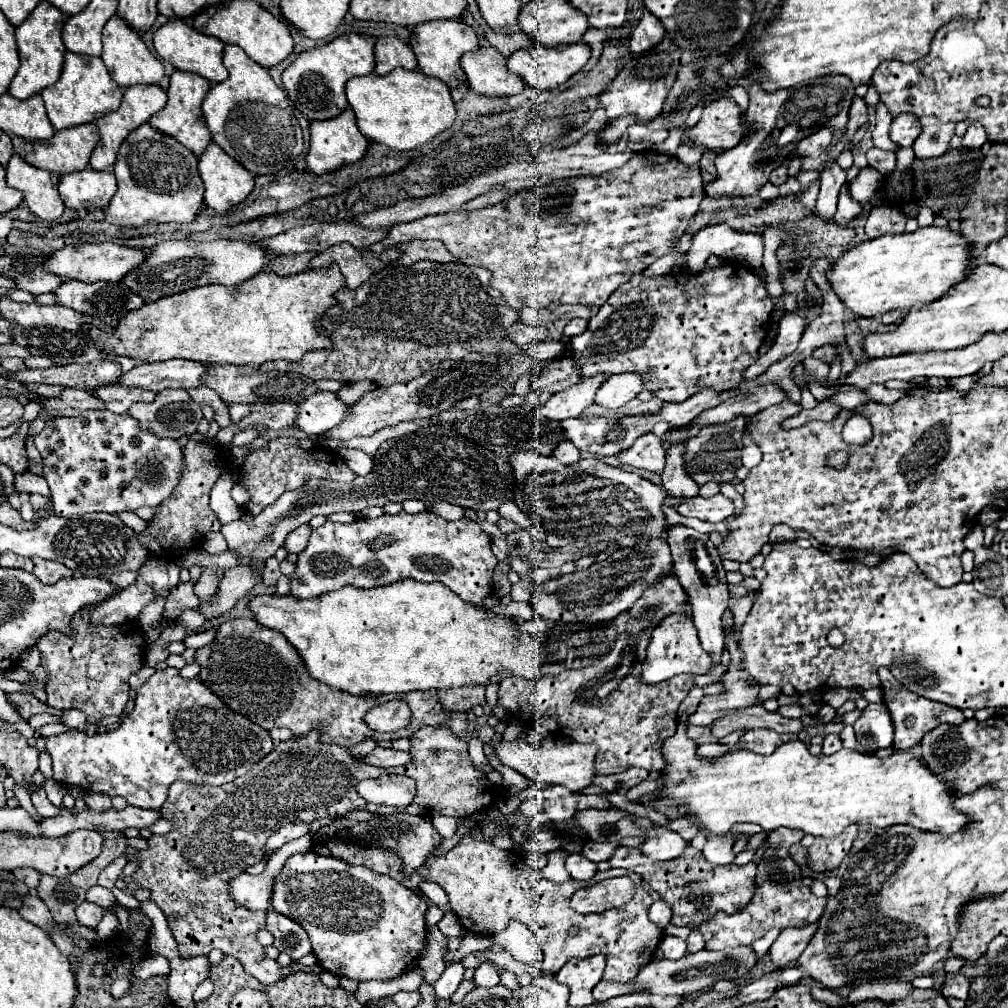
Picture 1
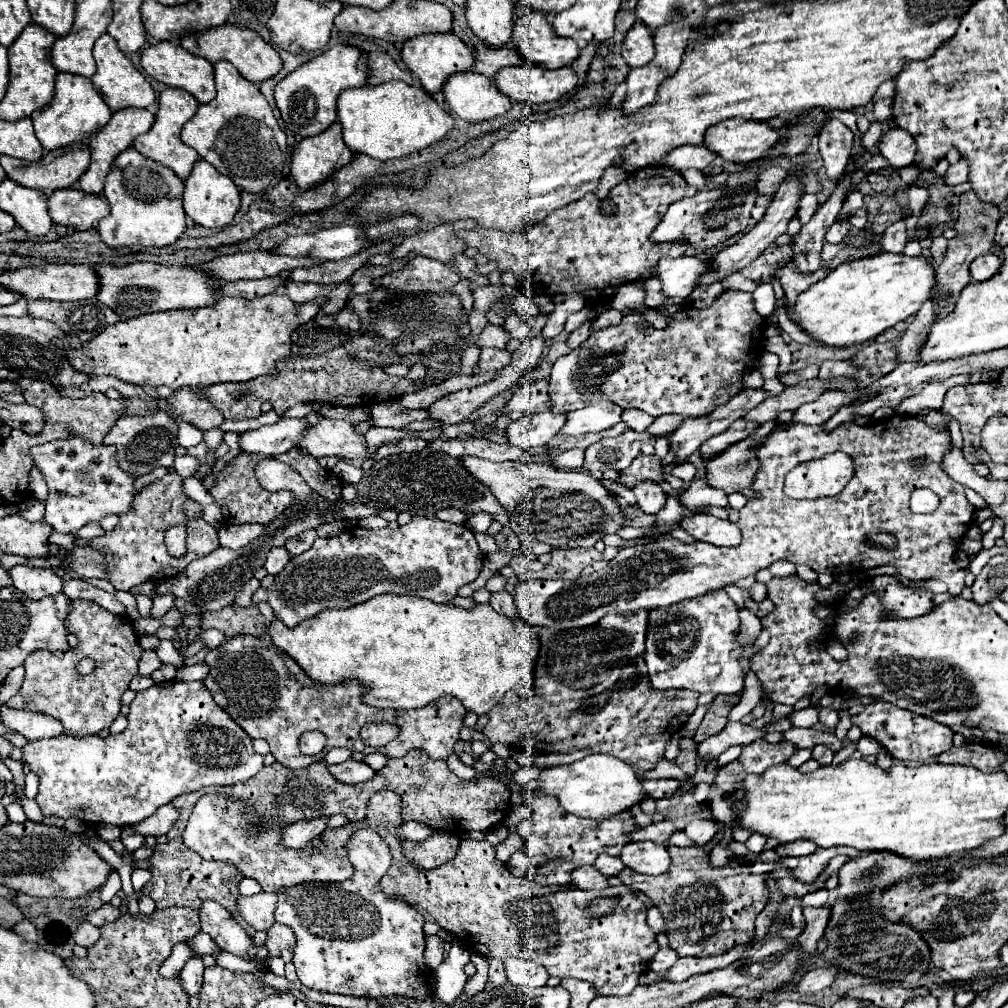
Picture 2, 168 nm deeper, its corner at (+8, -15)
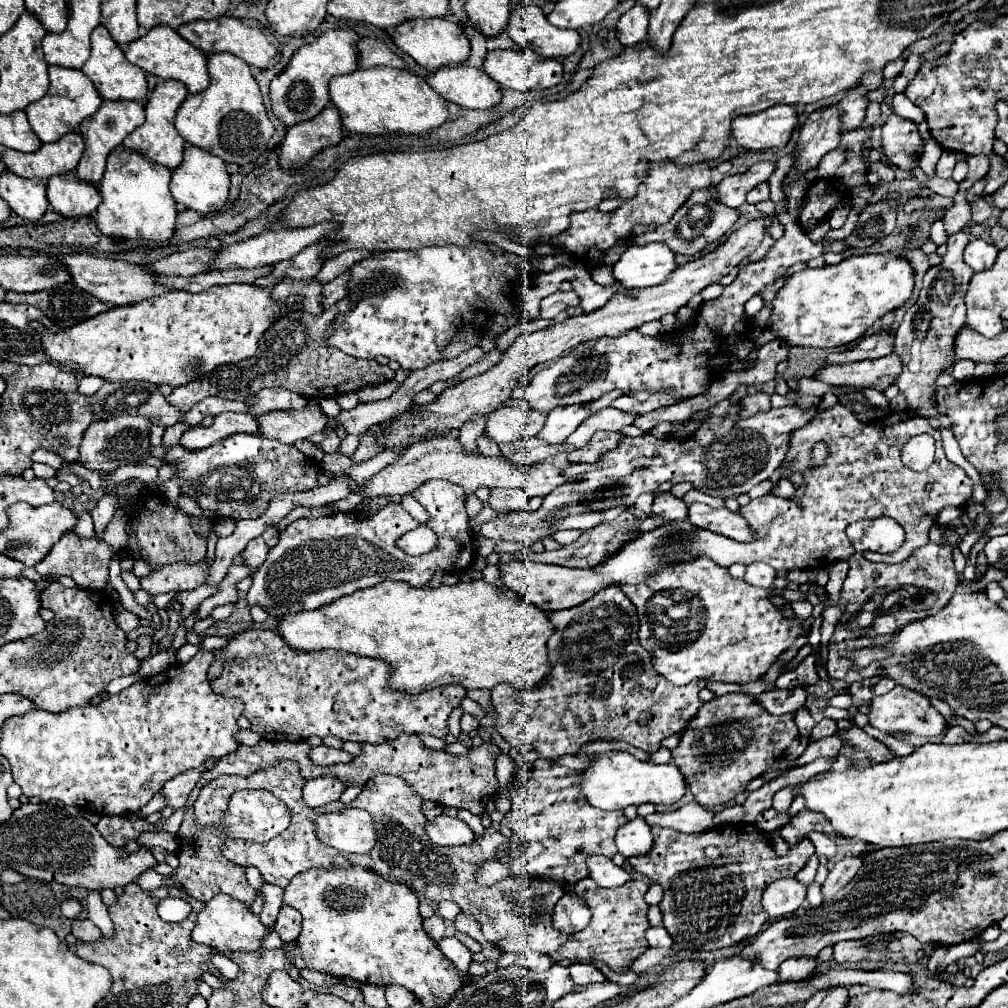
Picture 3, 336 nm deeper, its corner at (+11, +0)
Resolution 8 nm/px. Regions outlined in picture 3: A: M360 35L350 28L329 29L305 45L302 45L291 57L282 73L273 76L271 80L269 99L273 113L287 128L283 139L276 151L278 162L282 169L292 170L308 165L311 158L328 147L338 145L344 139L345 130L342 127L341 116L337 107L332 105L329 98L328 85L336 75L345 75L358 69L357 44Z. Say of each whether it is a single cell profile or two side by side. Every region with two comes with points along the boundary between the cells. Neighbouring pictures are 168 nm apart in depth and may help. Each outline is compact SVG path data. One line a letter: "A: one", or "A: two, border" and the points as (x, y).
A: two, border (331, 104), (329, 103), (315, 116), (297, 122), (287, 128)

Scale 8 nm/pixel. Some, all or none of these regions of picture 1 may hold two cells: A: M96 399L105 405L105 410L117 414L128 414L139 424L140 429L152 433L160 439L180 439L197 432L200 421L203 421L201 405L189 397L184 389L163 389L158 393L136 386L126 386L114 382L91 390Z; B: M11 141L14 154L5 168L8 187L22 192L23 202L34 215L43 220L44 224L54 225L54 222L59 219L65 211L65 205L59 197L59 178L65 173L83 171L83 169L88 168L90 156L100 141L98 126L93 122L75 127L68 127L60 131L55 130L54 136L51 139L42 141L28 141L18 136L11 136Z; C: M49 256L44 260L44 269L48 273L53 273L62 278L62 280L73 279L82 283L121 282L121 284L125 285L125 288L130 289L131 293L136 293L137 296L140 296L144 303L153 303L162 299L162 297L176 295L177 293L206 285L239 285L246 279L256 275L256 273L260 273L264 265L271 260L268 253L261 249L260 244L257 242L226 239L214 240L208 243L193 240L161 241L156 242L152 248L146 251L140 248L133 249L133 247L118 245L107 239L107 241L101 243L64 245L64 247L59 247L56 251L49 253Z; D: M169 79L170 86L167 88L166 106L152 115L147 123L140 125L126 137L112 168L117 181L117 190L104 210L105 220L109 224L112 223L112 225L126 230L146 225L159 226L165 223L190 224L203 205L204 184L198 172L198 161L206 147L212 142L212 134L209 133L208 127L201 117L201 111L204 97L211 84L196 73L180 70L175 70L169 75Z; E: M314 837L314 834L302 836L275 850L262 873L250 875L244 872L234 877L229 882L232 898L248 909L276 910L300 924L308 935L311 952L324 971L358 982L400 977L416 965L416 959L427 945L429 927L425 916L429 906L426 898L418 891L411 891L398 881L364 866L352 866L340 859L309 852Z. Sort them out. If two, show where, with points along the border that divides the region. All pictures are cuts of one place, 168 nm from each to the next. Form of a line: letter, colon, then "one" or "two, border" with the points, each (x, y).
A: two, border (157, 393), (149, 402), (135, 402), (127, 410), (128, 413)
B: two, border (14, 154), (38, 168), (52, 170), (59, 177)
C: two, border (145, 251), (144, 258), (131, 268), (120, 279), (121, 281)
D: two, border (147, 121), (154, 129), (171, 136), (183, 144), (198, 158)
E: two, border (307, 851), (295, 852), (283, 862), (280, 872), (274, 879), (271, 909)

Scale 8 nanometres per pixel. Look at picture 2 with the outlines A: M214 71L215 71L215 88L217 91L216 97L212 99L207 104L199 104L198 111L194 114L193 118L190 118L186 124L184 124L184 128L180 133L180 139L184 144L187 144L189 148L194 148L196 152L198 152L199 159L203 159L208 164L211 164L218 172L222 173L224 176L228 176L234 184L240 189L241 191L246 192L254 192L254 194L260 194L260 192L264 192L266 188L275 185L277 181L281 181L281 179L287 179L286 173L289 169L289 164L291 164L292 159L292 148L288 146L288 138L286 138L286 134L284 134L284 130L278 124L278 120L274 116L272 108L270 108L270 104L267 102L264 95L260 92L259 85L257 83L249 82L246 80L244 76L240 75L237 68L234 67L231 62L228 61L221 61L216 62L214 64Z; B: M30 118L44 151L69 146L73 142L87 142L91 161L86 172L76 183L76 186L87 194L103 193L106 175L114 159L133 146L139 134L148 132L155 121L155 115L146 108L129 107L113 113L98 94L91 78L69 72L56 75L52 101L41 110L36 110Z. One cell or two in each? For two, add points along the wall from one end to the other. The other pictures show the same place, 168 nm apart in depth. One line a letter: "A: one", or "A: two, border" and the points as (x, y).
A: one
B: two, border (112, 112), (107, 122), (97, 129), (87, 139), (87, 142)

